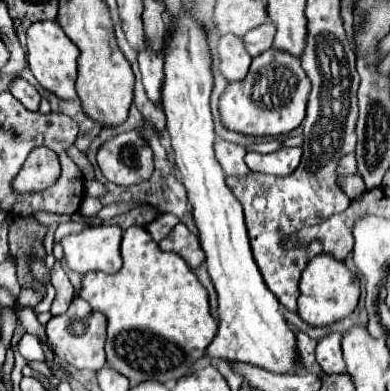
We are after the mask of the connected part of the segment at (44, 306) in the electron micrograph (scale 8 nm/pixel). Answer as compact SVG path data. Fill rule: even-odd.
M49 281L44 286L47 290L47 295L41 302L38 303L38 305L34 306L33 309L36 314L50 311L52 302L56 295L55 289Z

